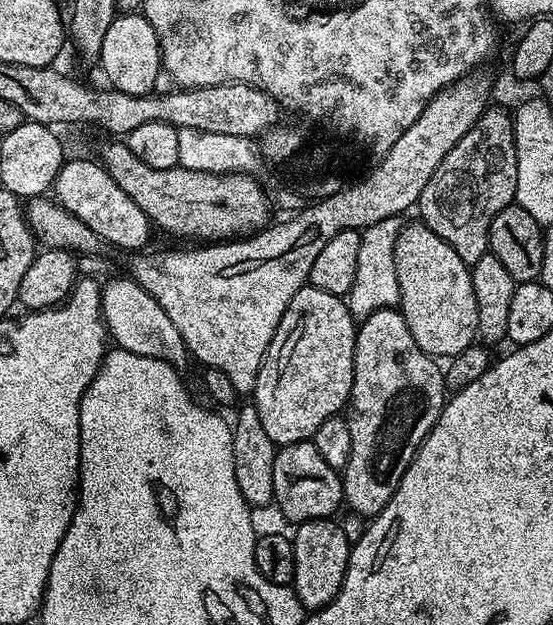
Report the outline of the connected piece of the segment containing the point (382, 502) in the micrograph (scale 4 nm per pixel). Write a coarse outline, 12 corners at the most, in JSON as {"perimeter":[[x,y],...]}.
{"perimeter":[[398,308],[357,325],[351,513],[388,506],[447,399]]}

